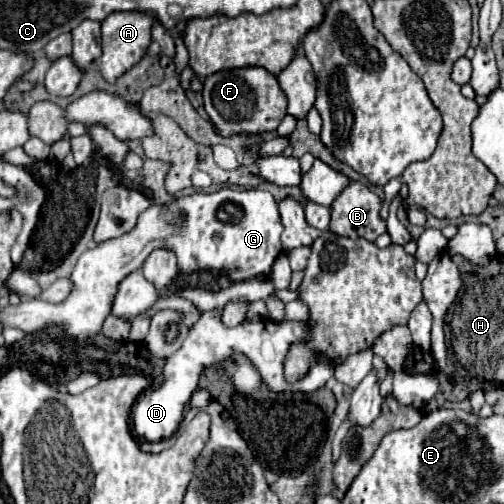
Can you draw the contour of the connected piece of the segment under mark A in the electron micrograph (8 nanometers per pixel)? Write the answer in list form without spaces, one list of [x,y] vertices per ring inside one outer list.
[[[120,11],[120,13],[110,13],[102,21],[102,55],[94,59],[94,65],[102,73],[102,77],[108,83],[114,83],[122,73],[126,73],[132,65],[136,65],[144,53],[146,47],[150,45],[150,27],[154,23],[152,15],[146,15],[142,11]]]

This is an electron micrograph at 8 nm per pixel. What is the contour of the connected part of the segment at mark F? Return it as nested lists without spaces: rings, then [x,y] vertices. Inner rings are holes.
[[[242,67],[212,73],[204,79],[202,95],[204,95],[204,109],[214,125],[214,131],[224,137],[238,133],[260,135],[276,131],[288,107],[286,93],[282,91],[278,79],[264,67]]]

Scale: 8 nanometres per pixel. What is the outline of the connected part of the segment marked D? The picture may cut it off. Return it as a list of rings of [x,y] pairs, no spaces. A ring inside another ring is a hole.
[[[222,307],[204,311],[200,319],[190,327],[190,333],[184,341],[184,345],[166,361],[164,365],[164,383],[158,389],[148,389],[144,391],[136,403],[132,405],[132,431],[136,439],[140,441],[162,441],[168,439],[176,433],[180,421],[182,421],[182,411],[186,403],[190,401],[190,395],[198,387],[198,377],[200,369],[222,363],[234,353],[244,353],[260,371],[262,379],[272,391],[316,391],[330,379],[330,361],[324,359],[322,355],[314,357],[314,363],[310,365],[308,373],[298,379],[296,383],[288,383],[284,375],[284,361],[292,345],[308,343],[310,341],[310,327],[300,321],[284,321],[284,323],[274,323],[274,321],[242,321],[236,327],[226,327],[222,323]],[[166,369],[178,379],[178,381],[166,381]]]

